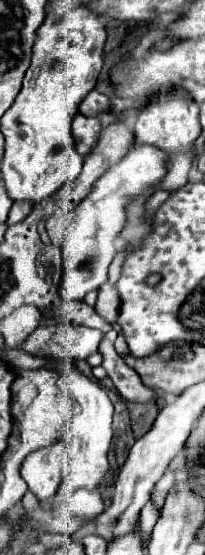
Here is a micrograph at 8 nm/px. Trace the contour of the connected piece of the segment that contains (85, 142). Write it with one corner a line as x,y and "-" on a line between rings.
78,113
72,121
72,131
74,131
78,153
86,155
98,141
98,135
102,131
102,121
98,117
84,117

